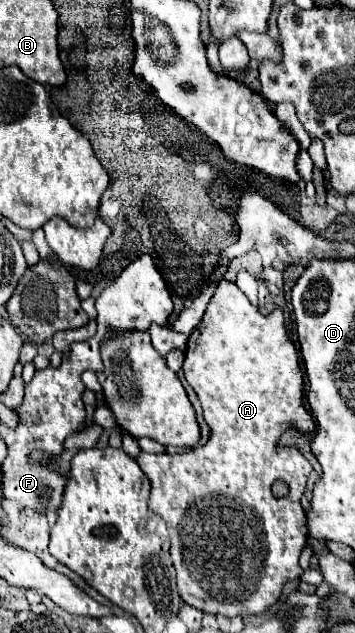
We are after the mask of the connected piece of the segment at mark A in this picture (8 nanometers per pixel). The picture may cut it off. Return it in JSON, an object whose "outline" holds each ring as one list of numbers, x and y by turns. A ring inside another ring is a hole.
{"outline":[[222,279,208,303,208,309,204,313,204,319,202,323,190,333,188,337,188,343,186,343,186,357,184,357,184,377,188,381,188,385,196,391,198,399,200,399,200,405,204,409,204,419,206,423,210,425,210,439,206,441,206,445,198,447,198,449,192,449,192,451,186,451,186,453,140,453,140,457,136,459,140,469,146,473,146,477,150,479,150,499,148,499,148,509,158,513,166,525,168,525,168,531,170,531,170,555,172,555,172,561,174,561,174,567,176,567,176,579,178,579,178,591,182,595,182,599,204,611,204,613,214,613,214,615,224,615,224,617,236,617,236,615,242,615,242,613,250,613,250,615,262,615,264,611,268,611,278,599,280,599,280,593,282,593,282,587,288,579,296,579,302,575,302,567,298,565,298,559,300,559,300,551,302,547,306,545,308,541,308,529,306,529,306,513,304,509,300,507,300,497,304,495,304,489,306,489,306,477,308,473,312,471,312,465,308,463,308,459,296,449,296,447,278,447,278,439,280,435,284,433,284,429,296,425,298,429,314,429,314,421,310,417,310,413,304,409,302,405,302,397,304,397,304,375,302,375,302,369,298,365,298,355,296,355,296,349,294,349,294,343,292,339,288,337,286,329,284,329,284,319,282,319,282,309,276,309,272,311,268,317,260,315,256,311,256,307,248,301,246,295,238,295,238,287,236,283,232,281,226,281],[276,479,282,479,290,485,290,493,286,497,280,497,276,499,272,495,272,483]]}

